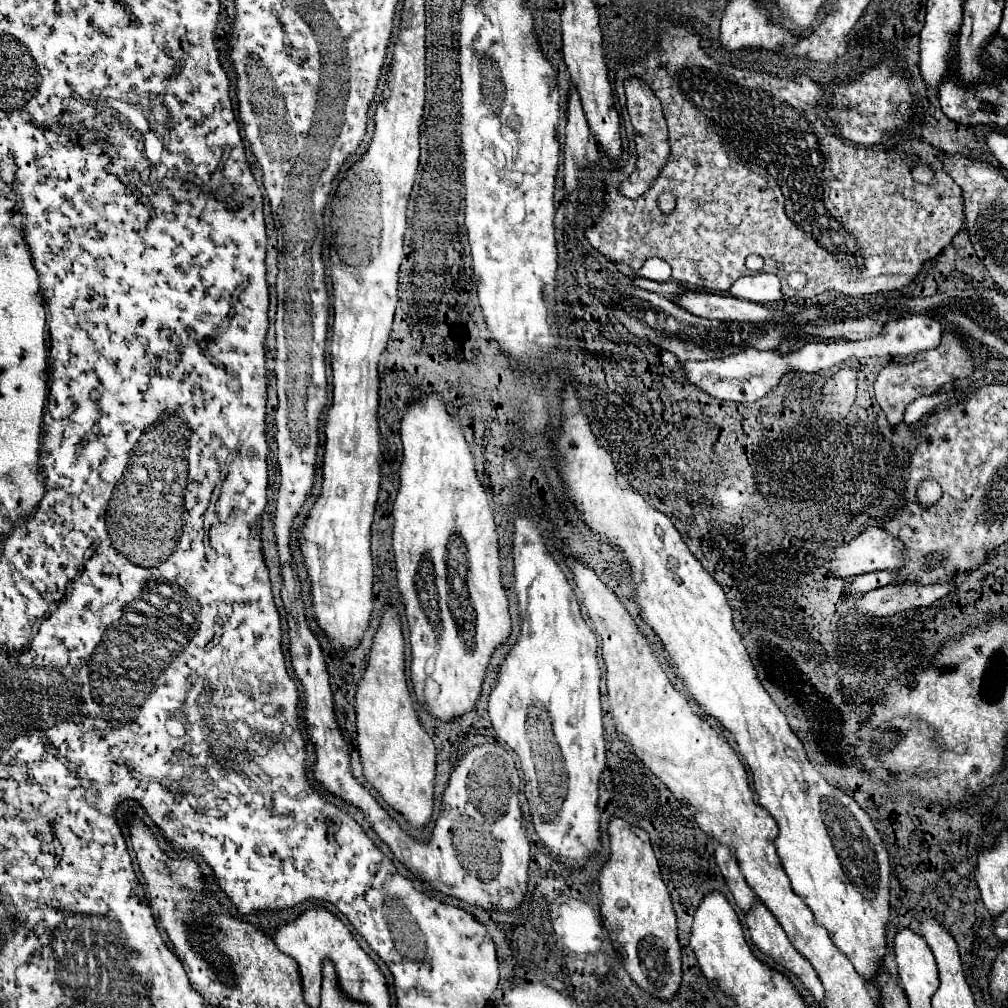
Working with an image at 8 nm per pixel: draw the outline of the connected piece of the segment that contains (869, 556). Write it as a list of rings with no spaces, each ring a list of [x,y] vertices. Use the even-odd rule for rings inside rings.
[[[870,527],[848,545],[836,547],[830,561],[832,575],[852,577],[904,565],[904,543],[880,527]]]

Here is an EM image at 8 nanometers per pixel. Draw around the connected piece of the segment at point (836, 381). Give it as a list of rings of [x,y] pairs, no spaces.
[[[840,369],[824,385],[824,401],[816,405],[816,415],[822,421],[846,417],[850,405],[856,397],[856,371]]]

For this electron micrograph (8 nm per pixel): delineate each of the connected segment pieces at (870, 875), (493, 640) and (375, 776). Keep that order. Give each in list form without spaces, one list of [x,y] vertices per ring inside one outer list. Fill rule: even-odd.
[[[572,387],[566,389],[562,399],[564,423],[560,437],[556,441],[556,451],[562,455],[562,477],[566,495],[574,501],[580,517],[598,533],[604,541],[622,547],[626,561],[632,567],[636,603],[640,615],[662,639],[666,651],[670,653],[670,663],[676,669],[678,679],[692,693],[694,701],[704,709],[706,715],[718,719],[736,739],[740,755],[746,759],[752,777],[754,789],[758,793],[758,803],[776,819],[780,833],[774,841],[782,865],[792,881],[794,893],[812,909],[818,925],[830,931],[834,945],[852,961],[854,969],[872,983],[878,967],[884,961],[884,931],[888,923],[888,891],[890,891],[890,861],[888,851],[878,835],[868,813],[842,789],[830,785],[808,761],[806,751],[800,739],[792,733],[784,713],[776,707],[772,697],[766,693],[750,653],[742,645],[742,639],[732,623],[732,609],[722,587],[712,579],[712,575],[700,565],[700,561],[688,551],[678,529],[672,521],[650,507],[638,493],[622,489],[614,481],[614,463],[610,455],[596,443],[586,415],[578,407],[578,399]]]
[[[422,393],[406,405],[400,437],[404,461],[400,467],[400,489],[394,501],[394,555],[398,589],[410,625],[412,665],[410,677],[418,701],[434,719],[454,719],[470,711],[478,701],[490,657],[510,635],[508,599],[500,579],[500,555],[496,521],[488,501],[488,489],[476,475],[474,453],[464,437],[460,417],[446,409],[440,393]]]
[[[382,607],[380,627],[376,629],[368,663],[356,687],[356,747],[362,757],[364,777],[388,805],[400,811],[416,829],[422,829],[434,811],[436,747],[424,729],[404,673],[404,637],[398,609]]]

